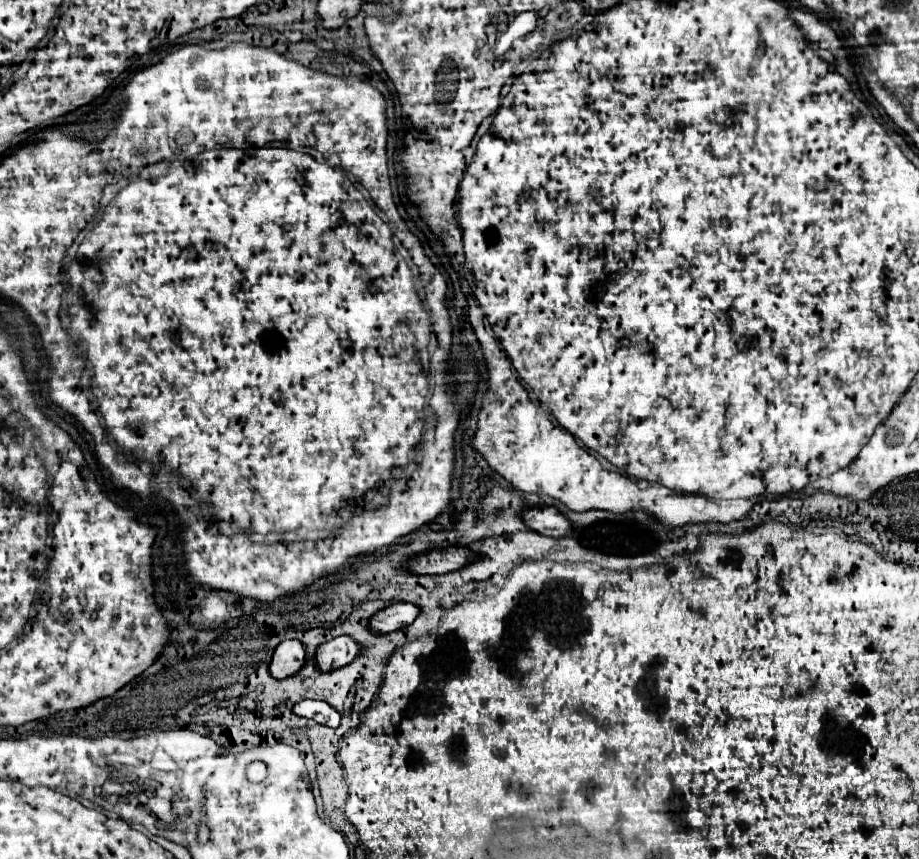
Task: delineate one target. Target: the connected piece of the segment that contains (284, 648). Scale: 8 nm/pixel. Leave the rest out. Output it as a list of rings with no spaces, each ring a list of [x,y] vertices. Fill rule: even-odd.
[[[300,640],[280,642],[270,662],[270,674],[274,678],[288,678],[298,674],[306,664],[306,646]]]

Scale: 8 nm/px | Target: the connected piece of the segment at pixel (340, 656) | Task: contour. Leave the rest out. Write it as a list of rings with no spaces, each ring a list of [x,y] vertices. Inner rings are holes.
[[[338,636],[338,638],[332,638],[330,642],[324,642],[318,648],[316,662],[318,662],[318,668],[332,670],[332,668],[340,668],[340,666],[350,664],[362,652],[364,652],[362,644],[358,644],[356,640],[352,640],[348,636]]]

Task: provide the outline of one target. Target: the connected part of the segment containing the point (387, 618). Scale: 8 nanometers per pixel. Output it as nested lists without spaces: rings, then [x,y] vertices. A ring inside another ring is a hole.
[[[398,602],[398,604],[392,604],[392,606],[376,612],[374,618],[370,618],[370,630],[374,630],[376,634],[388,634],[388,632],[400,630],[400,628],[412,624],[418,614],[420,614],[420,610],[416,604]]]

